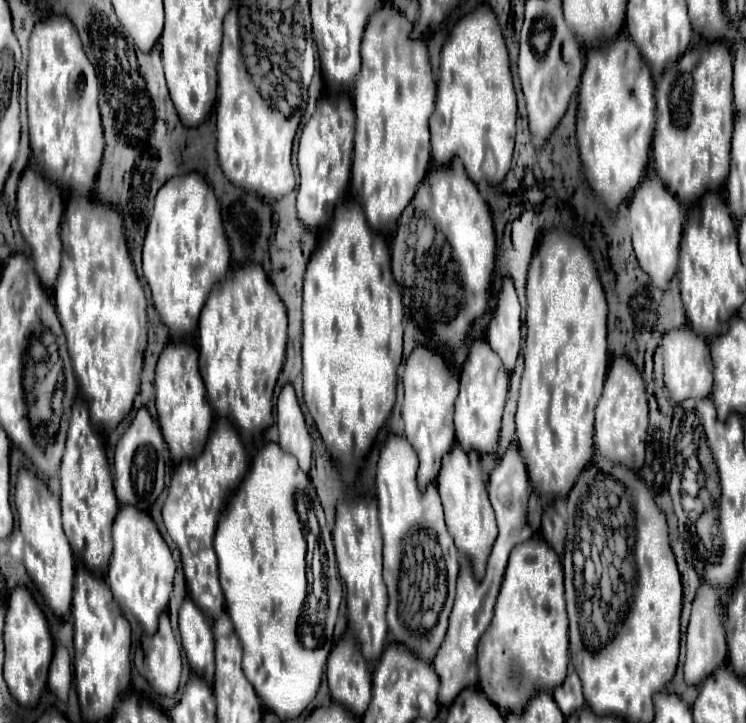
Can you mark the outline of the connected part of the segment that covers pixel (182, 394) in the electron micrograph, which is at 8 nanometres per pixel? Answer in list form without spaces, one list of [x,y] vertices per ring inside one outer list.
[[[168,342],[156,366],[156,410],[164,440],[174,460],[180,460],[184,454],[192,454],[192,450],[200,450],[200,446],[204,446],[204,438],[208,438],[214,418],[200,376],[198,358],[200,352],[196,346],[176,346],[176,342]]]

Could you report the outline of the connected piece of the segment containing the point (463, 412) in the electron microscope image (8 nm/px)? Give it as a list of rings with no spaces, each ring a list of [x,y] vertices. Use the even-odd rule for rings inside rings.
[[[476,338],[470,346],[470,352],[466,356],[462,374],[460,374],[460,396],[456,400],[456,438],[464,450],[476,450],[476,452],[496,452],[498,446],[498,434],[500,434],[500,420],[502,410],[508,394],[508,382],[510,376],[500,362],[498,354],[490,348],[490,344],[484,338]]]

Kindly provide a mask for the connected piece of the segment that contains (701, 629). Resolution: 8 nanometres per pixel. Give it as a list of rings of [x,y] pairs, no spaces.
[[[702,580],[698,594],[692,602],[690,624],[686,632],[686,662],[684,662],[686,682],[688,684],[702,682],[708,674],[712,674],[712,670],[716,670],[716,666],[720,666],[726,660],[726,652],[728,652],[726,634],[724,634],[724,624],[720,620],[720,612],[718,612],[718,590]]]

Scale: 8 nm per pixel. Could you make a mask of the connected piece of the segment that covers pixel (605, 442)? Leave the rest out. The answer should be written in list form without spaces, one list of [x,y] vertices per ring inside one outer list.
[[[626,356],[612,358],[604,382],[602,398],[596,406],[594,446],[610,462],[618,462],[632,470],[640,470],[644,464],[646,428],[648,428],[648,398],[646,398],[644,380],[630,358]]]

